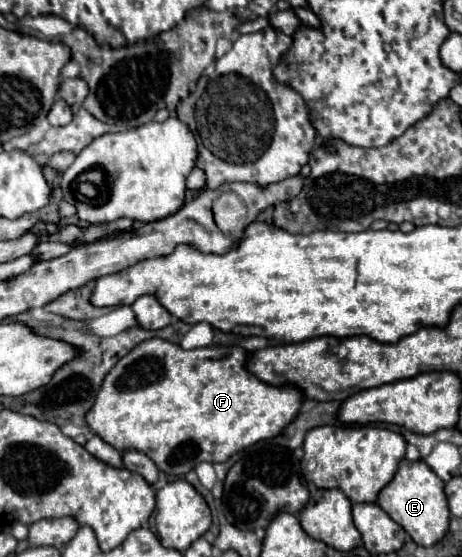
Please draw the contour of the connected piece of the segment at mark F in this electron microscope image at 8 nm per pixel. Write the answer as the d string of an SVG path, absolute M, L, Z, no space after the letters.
M149 339L131 349L105 375L93 407L87 411L87 427L117 451L141 451L159 471L181 477L201 461L223 463L237 451L279 435L299 413L303 393L297 387L273 387L245 369L249 351L233 347L203 347L183 351L177 343L165 339Z

